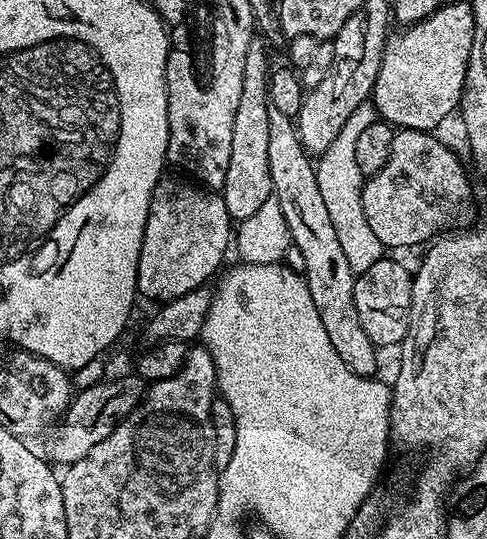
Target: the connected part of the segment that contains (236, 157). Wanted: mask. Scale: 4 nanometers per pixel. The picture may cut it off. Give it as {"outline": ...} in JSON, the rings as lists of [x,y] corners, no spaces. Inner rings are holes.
{"outline":[[[253,39],[250,51],[246,51],[246,71],[242,75],[242,99],[238,99],[238,111],[234,115],[234,139],[230,142],[230,167],[226,167],[226,183],[222,196],[226,211],[239,223],[250,219],[262,207],[273,200],[270,179],[270,64],[269,46],[263,40]]]}

